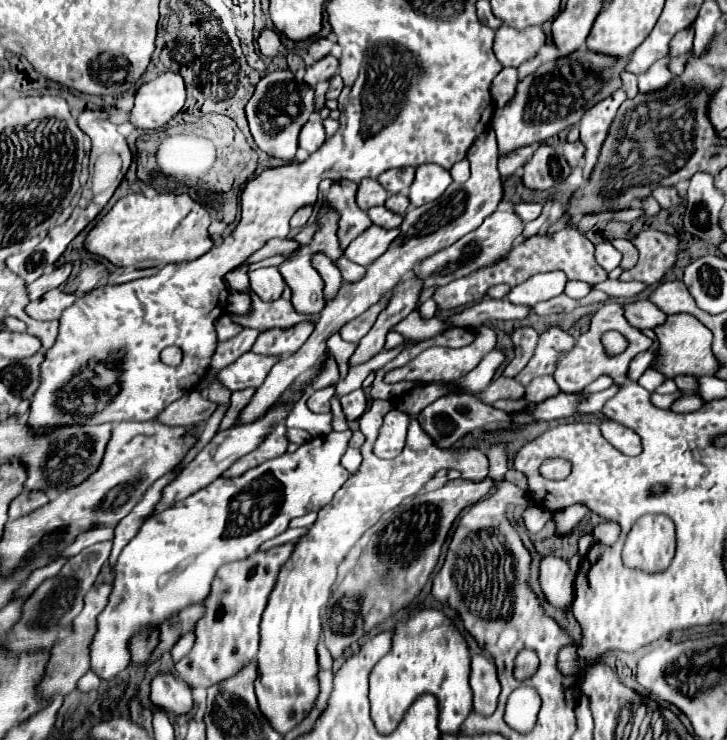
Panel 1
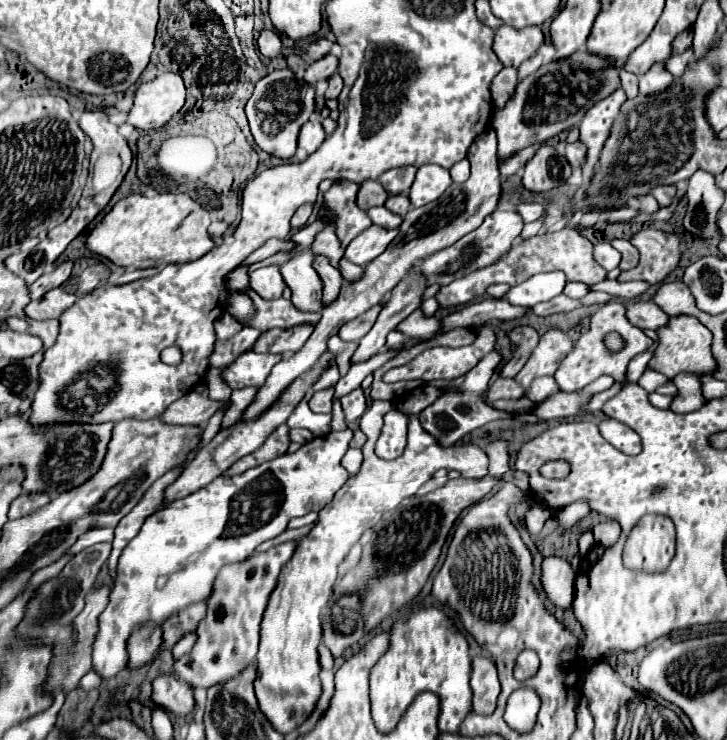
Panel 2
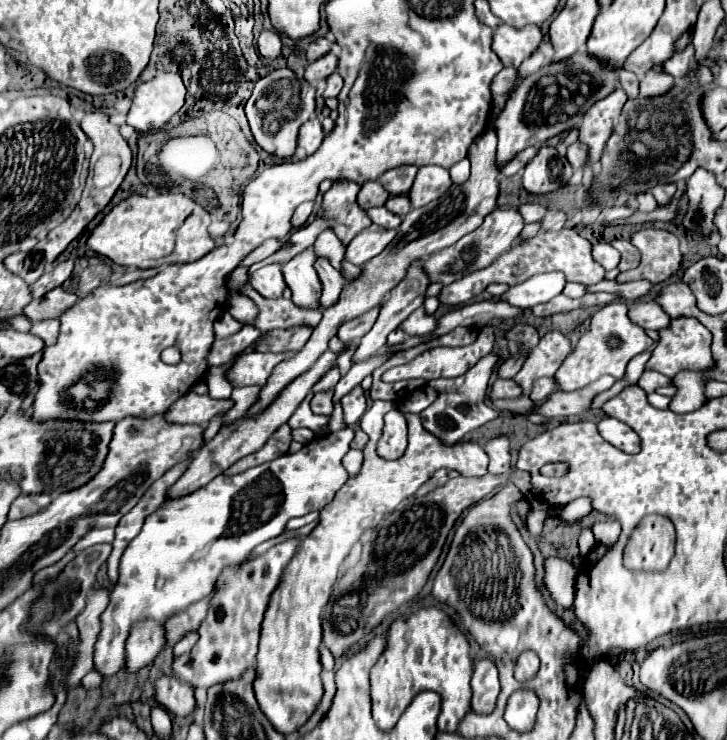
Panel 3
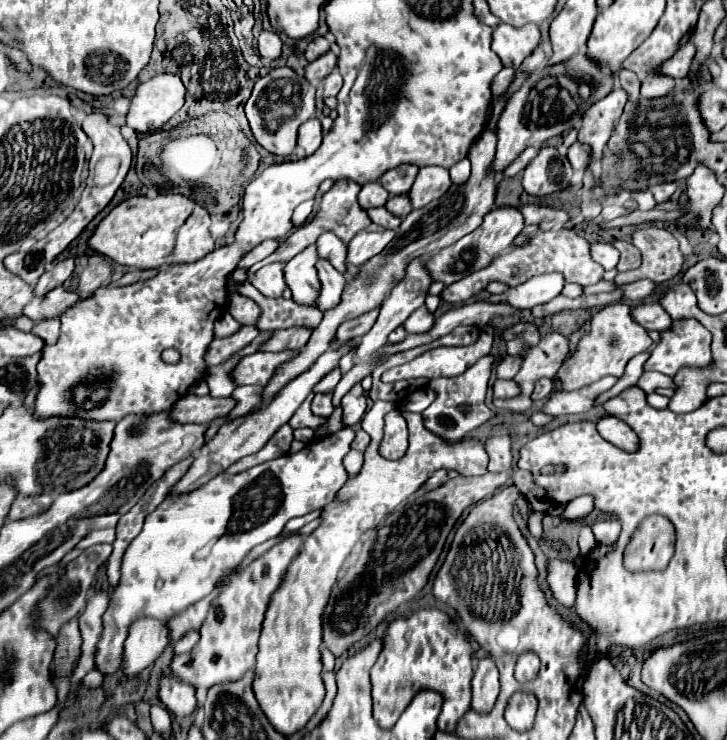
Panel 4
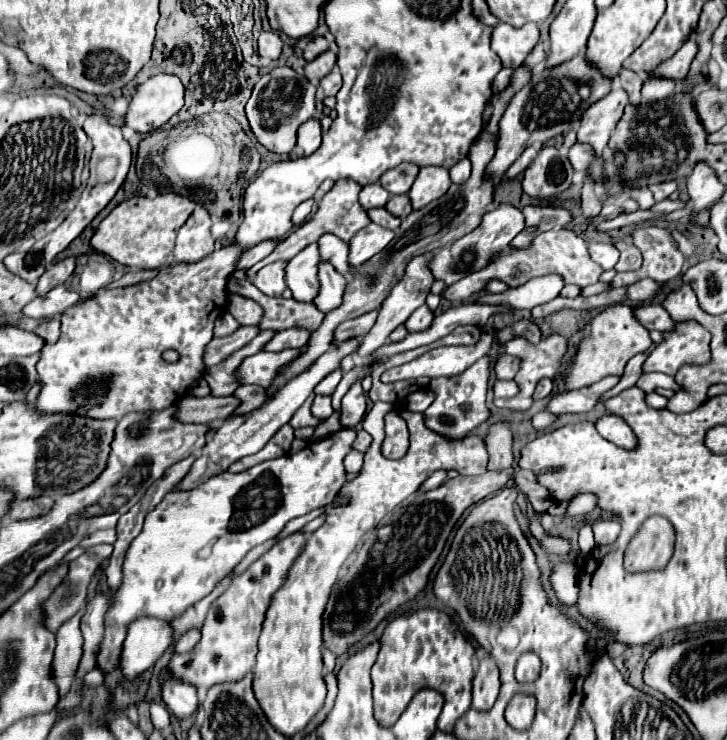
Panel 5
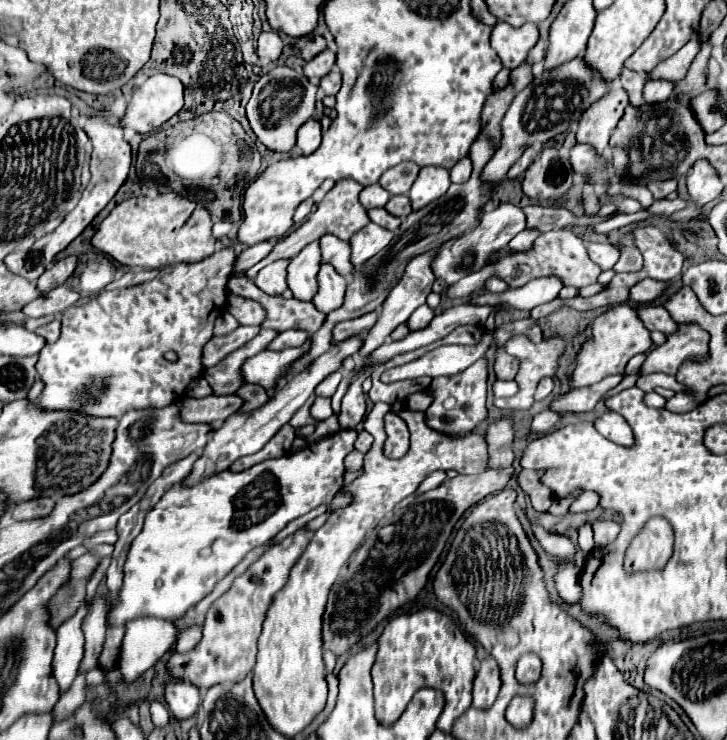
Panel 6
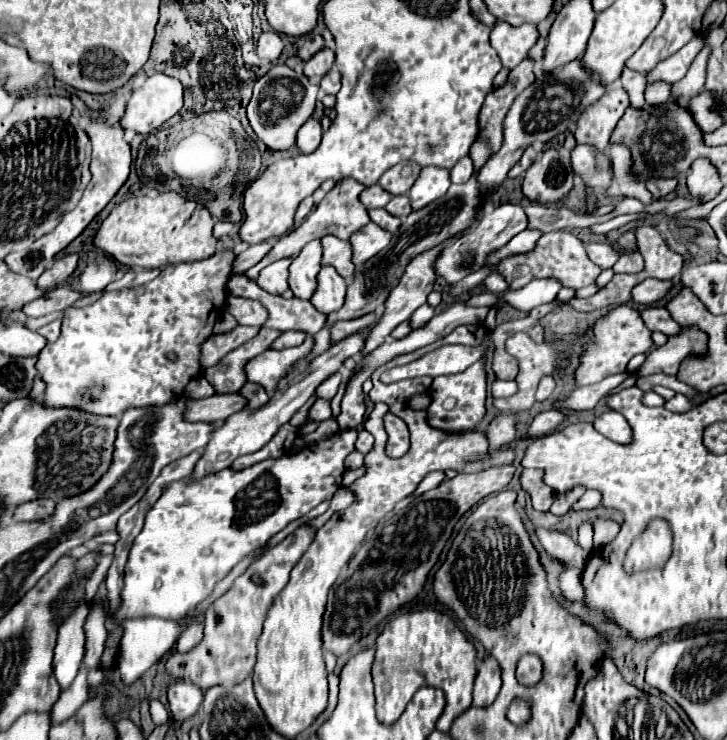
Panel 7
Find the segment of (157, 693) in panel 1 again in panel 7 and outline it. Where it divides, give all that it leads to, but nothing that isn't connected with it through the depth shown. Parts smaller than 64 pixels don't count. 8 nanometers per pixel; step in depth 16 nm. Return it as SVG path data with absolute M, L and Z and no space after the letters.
M186 682L168 684L166 698L168 698L170 712L172 712L174 720L178 720L178 722L192 718L202 704L200 688L194 686L194 684L186 684Z

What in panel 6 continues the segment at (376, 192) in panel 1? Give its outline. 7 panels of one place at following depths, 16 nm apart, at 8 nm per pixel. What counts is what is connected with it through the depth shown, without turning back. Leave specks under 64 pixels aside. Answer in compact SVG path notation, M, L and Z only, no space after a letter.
M370 184L360 192L360 204L370 210L370 208L382 208L390 200L390 192L386 192L380 184Z

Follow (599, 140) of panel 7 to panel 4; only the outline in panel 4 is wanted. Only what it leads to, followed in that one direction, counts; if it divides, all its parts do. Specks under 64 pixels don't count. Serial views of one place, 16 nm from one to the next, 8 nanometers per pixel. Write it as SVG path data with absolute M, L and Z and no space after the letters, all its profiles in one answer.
M618 86L604 100L598 100L596 104L592 104L592 108L588 108L588 112L584 114L582 126L578 130L578 142L584 142L592 148L592 154L590 154L592 162L600 160L604 144L612 134L614 120L620 116L626 102L628 102L628 96Z

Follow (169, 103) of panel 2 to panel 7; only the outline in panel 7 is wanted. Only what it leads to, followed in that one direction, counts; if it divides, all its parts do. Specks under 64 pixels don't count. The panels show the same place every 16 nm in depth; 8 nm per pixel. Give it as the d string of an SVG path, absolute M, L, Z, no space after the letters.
M166 74L150 76L144 86L132 94L120 126L138 134L148 134L160 128L166 120L180 112L182 92L184 88L178 78Z

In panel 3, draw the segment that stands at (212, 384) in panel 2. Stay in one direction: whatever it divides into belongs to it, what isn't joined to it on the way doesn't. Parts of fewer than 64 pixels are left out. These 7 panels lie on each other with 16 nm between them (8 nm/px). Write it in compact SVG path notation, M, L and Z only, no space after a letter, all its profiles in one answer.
M222 366L222 368L208 368L206 372L206 384L208 384L208 394L212 398L230 398L232 394L232 386L228 384L228 380L224 378L224 372L226 372L228 366Z

